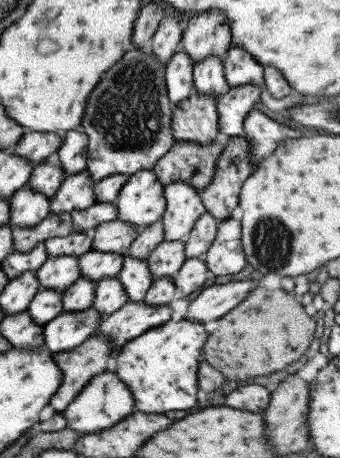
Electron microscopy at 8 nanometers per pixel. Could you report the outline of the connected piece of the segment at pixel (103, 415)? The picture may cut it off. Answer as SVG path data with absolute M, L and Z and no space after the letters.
M104 370L89 379L89 382L77 393L75 399L68 404L68 408L61 413L67 421L66 429L78 433L96 433L111 427L117 420L125 418L127 414L134 412L135 400L129 387L115 375L115 372Z

